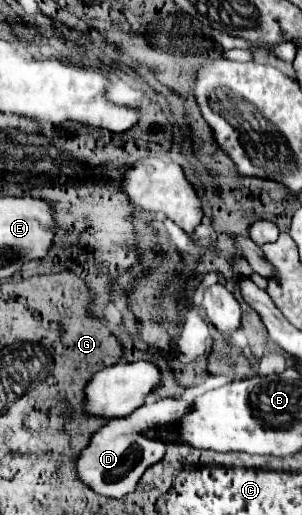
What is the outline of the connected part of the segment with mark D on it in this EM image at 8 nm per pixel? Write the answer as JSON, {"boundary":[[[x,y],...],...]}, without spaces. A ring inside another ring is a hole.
{"boundary":[[[158,397],[158,399],[150,399],[146,405],[142,405],[138,411],[134,411],[128,417],[108,419],[100,427],[100,431],[94,433],[88,447],[82,449],[82,453],[76,461],[78,477],[82,479],[82,483],[86,483],[90,489],[94,489],[100,495],[116,497],[116,499],[126,497],[128,493],[132,493],[136,489],[142,473],[150,465],[158,463],[164,457],[166,447],[170,445],[168,441],[148,437],[146,433],[156,427],[162,427],[166,431],[176,431],[182,415],[188,415],[190,411],[194,411],[194,405],[184,399]]]}

